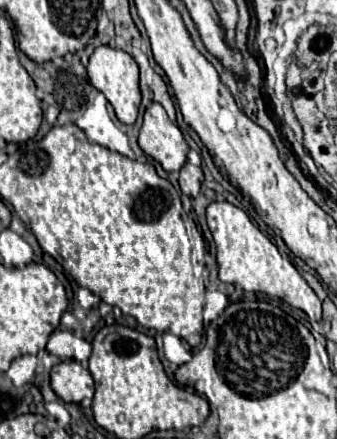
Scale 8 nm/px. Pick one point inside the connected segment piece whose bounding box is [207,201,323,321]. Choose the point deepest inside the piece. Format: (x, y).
(246, 257)

